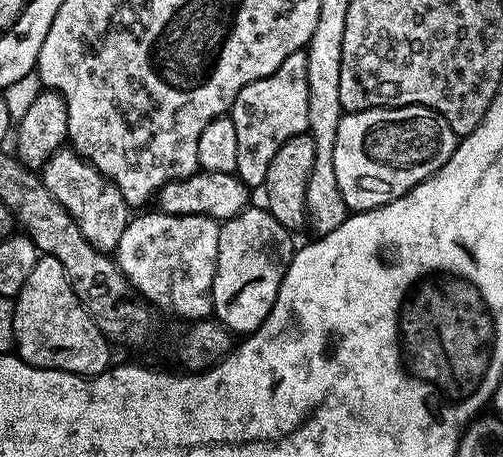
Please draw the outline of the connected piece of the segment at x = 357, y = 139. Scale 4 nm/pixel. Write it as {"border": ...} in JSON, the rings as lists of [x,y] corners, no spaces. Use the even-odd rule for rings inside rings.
{"border":[[[393,106],[390,108],[372,108],[370,110],[356,110],[344,113],[342,120],[337,124],[337,140],[333,144],[333,176],[337,176],[337,188],[341,188],[341,196],[345,200],[348,211],[375,210],[378,206],[389,204],[401,196],[405,196],[417,184],[421,184],[429,176],[433,176],[453,156],[457,145],[457,135],[450,124],[443,119],[443,115],[430,106]]]}

